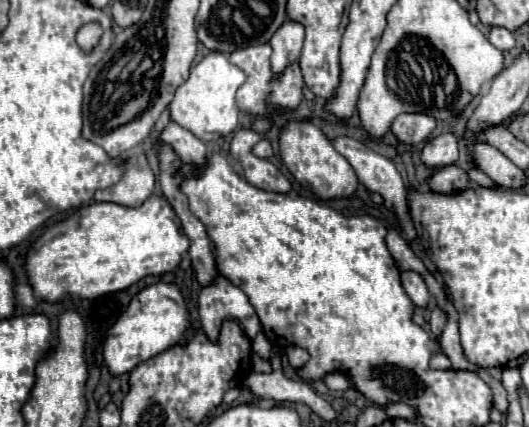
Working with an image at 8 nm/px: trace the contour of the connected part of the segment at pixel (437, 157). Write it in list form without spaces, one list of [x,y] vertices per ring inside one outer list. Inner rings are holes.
[[[453,133],[437,135],[431,141],[427,141],[425,147],[421,149],[421,161],[431,169],[453,165],[457,161],[457,155],[459,155],[459,141],[455,139]]]

